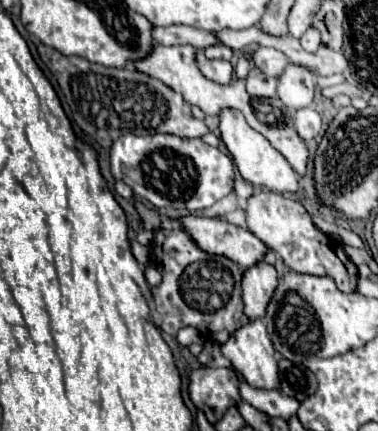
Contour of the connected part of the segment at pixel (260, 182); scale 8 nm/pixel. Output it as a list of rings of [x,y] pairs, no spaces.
[[[222,111],[220,115],[220,133],[222,133],[222,141],[228,147],[240,175],[256,185],[256,187],[266,187],[270,191],[278,191],[278,193],[296,193],[298,191],[298,177],[294,173],[294,169],[290,167],[290,163],[262,137],[258,135],[258,131],[254,131],[242,113],[236,111]]]

